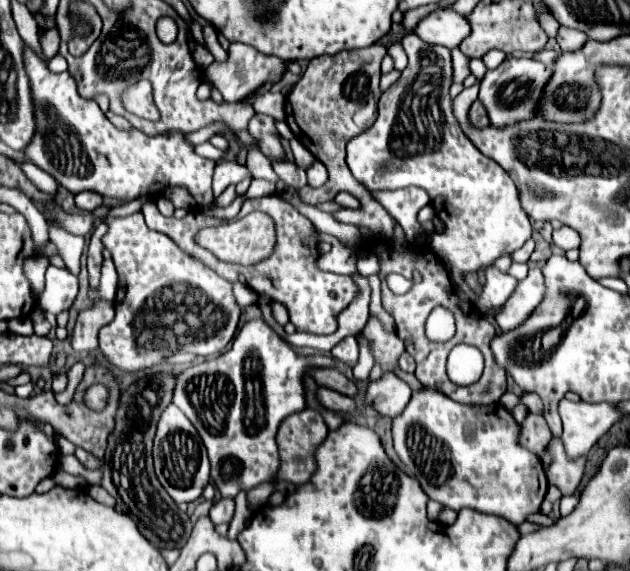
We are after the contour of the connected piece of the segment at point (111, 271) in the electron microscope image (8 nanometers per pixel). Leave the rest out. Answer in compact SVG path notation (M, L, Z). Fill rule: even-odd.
M112 259L103 261L101 266L100 288L98 292L90 290L90 300L114 300L118 289L118 274Z

